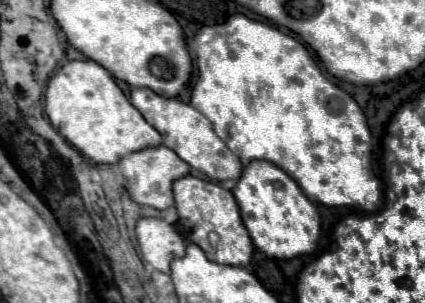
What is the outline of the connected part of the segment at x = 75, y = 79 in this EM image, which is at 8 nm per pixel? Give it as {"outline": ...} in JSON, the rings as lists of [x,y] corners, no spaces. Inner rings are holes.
{"outline":[[[68,61],[48,81],[44,93],[44,111],[50,123],[94,163],[118,163],[134,151],[162,143],[160,133],[126,99],[112,75],[96,61]]]}

